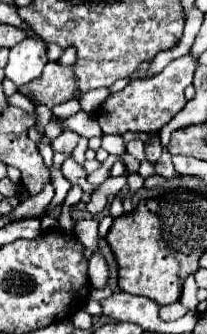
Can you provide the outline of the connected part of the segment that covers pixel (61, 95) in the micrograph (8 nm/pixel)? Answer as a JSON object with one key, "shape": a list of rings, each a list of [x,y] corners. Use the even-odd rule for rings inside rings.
{"shape":[[[54,61],[46,63],[38,79],[18,87],[16,91],[26,95],[30,101],[36,101],[38,105],[46,105],[48,109],[52,109],[54,105],[72,99],[74,89],[76,89],[76,75],[72,67],[64,67]]]}

